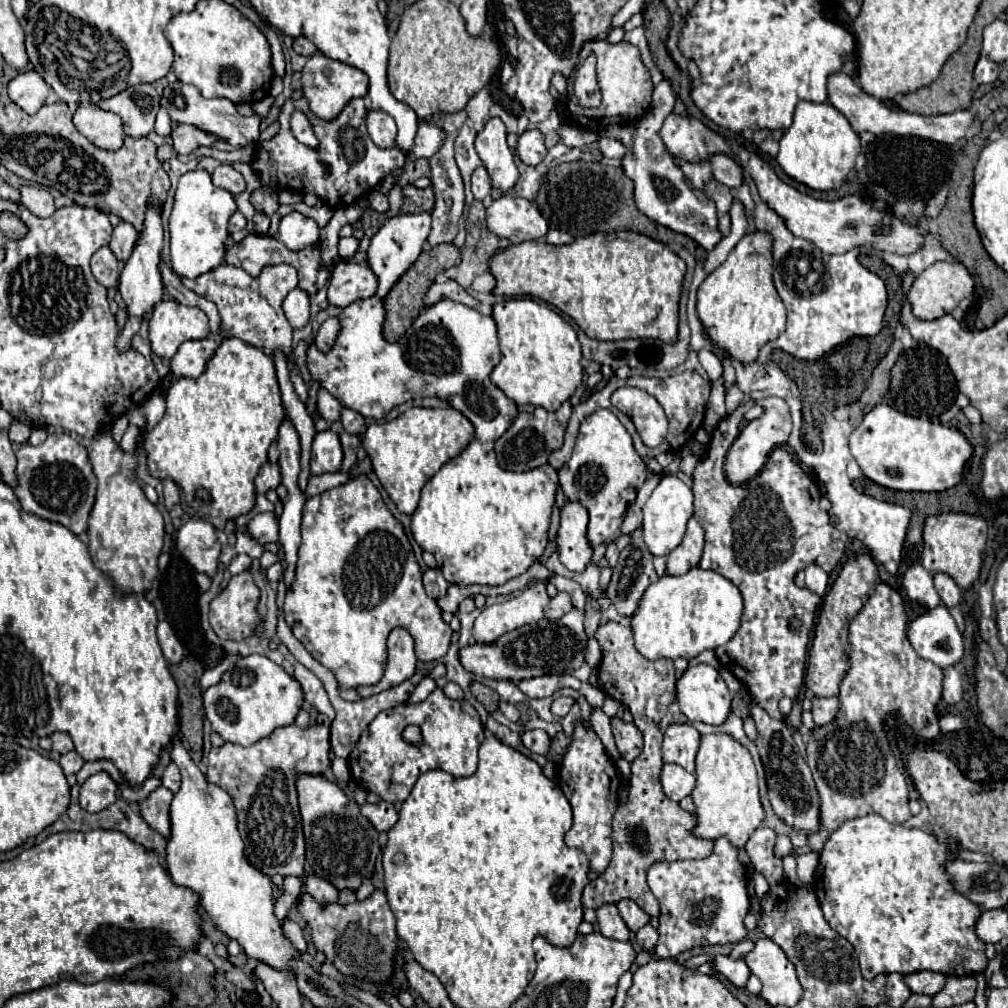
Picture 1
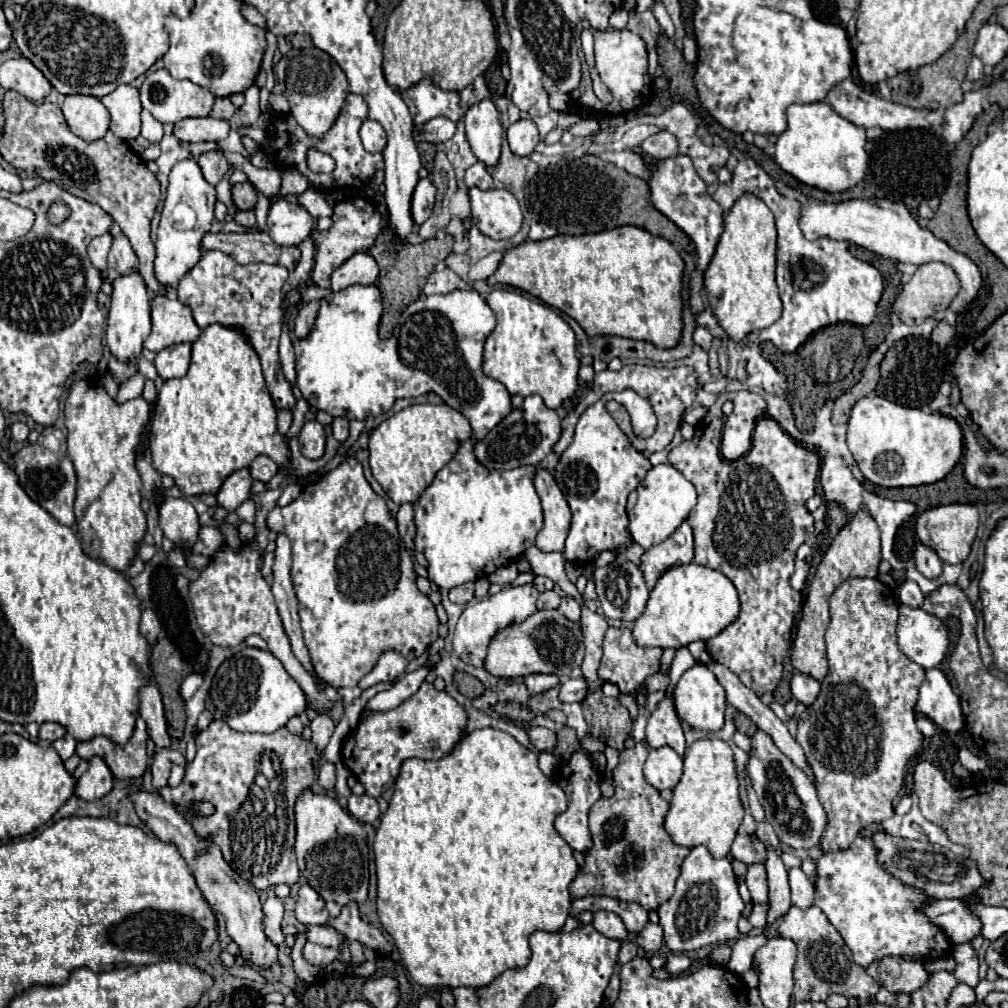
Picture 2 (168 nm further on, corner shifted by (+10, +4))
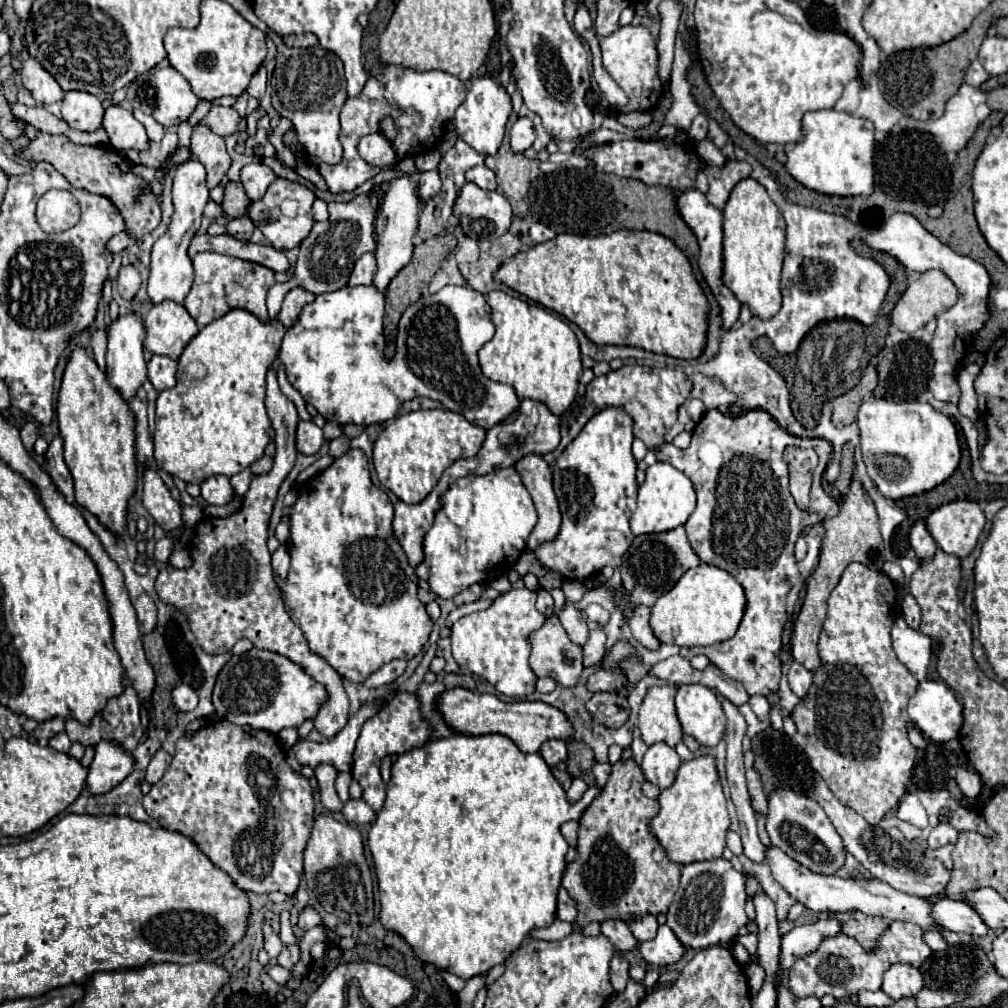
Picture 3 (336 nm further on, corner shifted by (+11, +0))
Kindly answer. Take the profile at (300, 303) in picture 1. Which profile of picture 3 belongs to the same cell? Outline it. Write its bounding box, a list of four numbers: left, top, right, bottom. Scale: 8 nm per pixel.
[277,367,311,421]

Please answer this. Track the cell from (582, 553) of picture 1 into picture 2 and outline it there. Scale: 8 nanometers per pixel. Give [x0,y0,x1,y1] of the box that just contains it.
[534,469,570,551]

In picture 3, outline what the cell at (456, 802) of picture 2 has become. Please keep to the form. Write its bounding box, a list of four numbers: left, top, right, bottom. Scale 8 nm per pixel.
[367,735,601,979]

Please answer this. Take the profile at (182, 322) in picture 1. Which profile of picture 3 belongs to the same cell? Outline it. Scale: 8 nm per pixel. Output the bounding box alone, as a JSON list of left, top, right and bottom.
[145,301,199,359]

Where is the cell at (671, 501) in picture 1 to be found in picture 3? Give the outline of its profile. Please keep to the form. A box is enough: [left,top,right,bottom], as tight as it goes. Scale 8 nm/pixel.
[631,461,695,535]

